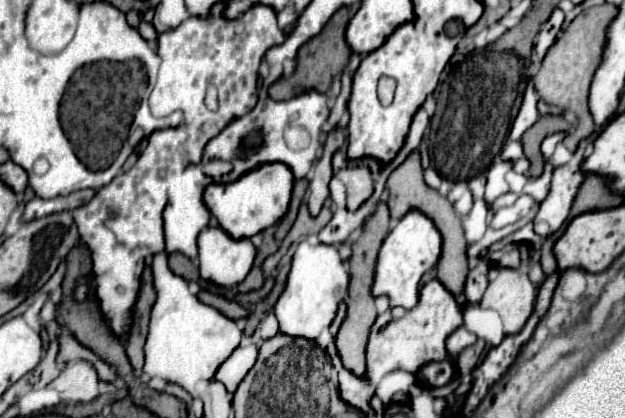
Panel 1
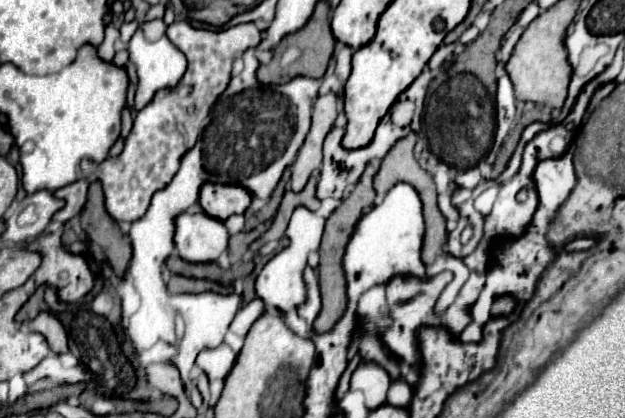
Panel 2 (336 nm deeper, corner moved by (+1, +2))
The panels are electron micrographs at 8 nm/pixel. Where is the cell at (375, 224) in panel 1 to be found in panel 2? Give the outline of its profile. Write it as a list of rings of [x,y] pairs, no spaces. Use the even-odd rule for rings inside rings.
[[[372,159],[372,163],[368,163],[368,167],[364,169],[364,175],[360,177],[360,183],[356,183],[354,191],[346,199],[342,199],[340,207],[326,219],[326,227],[324,227],[324,235],[322,235],[322,243],[320,243],[320,265],[318,265],[322,309],[320,309],[320,315],[314,321],[316,333],[326,333],[328,329],[332,329],[332,325],[342,317],[342,313],[346,309],[346,277],[344,277],[344,271],[342,271],[342,257],[344,257],[346,243],[348,243],[356,223],[374,205],[376,193],[374,193],[374,187],[372,187],[372,179],[374,179],[378,167],[380,167],[380,159]]]

